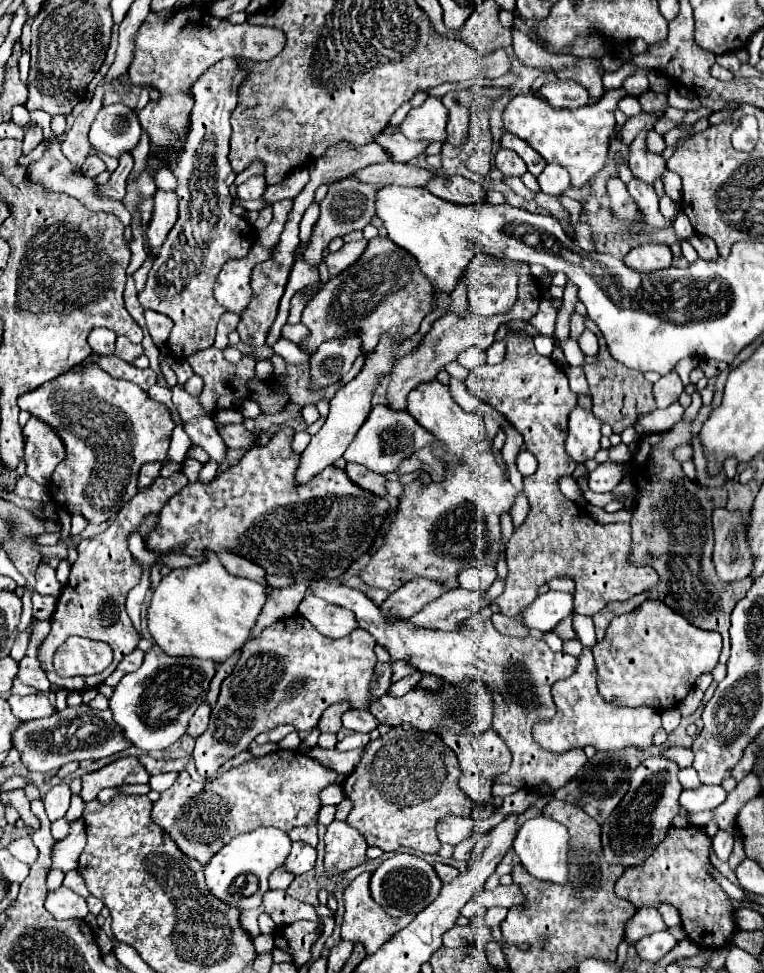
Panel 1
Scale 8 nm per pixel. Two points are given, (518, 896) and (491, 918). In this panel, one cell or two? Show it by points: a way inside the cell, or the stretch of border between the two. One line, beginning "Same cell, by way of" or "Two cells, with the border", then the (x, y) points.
Two cells, with the border (484, 911), (491, 909), (492, 907), (503, 907), (505, 910), (508, 910)

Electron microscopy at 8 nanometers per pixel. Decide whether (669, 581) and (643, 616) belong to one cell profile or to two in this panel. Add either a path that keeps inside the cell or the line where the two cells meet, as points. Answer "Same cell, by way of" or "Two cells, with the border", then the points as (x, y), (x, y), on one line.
Two cells, with the border (607, 631), (612, 619), (632, 612), (649, 598), (661, 599), (676, 613), (683, 615), (684, 619), (688, 620), (688, 623)

